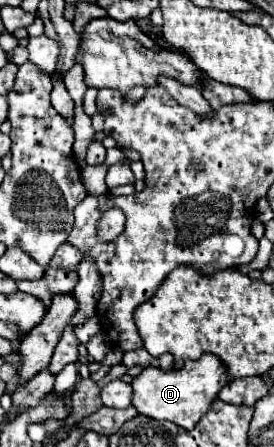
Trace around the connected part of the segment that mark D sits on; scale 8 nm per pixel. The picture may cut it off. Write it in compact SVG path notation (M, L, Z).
M203 354L199 360L187 360L183 368L157 368L147 366L133 378L133 406L139 414L153 420L171 420L181 428L191 430L203 414L211 408L217 394L229 384L225 364L215 354Z

